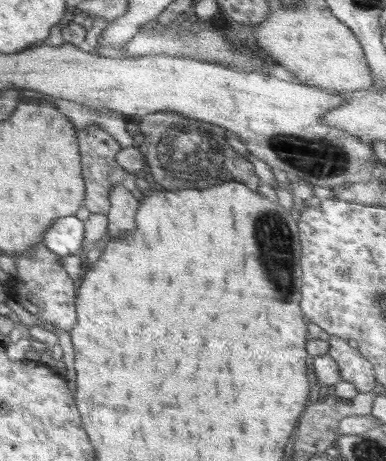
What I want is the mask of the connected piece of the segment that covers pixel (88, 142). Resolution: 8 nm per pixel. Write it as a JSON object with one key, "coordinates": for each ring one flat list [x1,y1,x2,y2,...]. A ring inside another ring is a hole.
{"coordinates":[[92,123,86,129,78,130,78,140,82,144,82,166,85,171,85,181,87,186,86,198,83,205,91,212,96,214,106,214,111,205,110,192,114,186,125,186,129,191,134,190,136,175,124,170,116,161,115,156,122,149,120,143,106,131,102,131]]}

